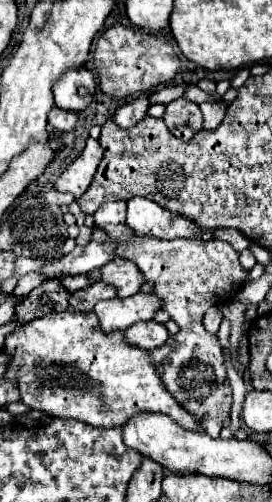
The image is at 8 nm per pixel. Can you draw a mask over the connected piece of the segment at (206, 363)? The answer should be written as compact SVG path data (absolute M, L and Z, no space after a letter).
M142 237L142 241L146 241L146 245L142 245L142 249L130 249L126 259L138 265L146 283L152 285L152 293L162 299L162 309L180 327L178 335L170 337L158 349L148 351L148 355L168 393L198 421L202 427L200 431L218 437L230 417L232 389L226 381L224 349L218 337L204 329L202 317L208 307L221 306L232 300L244 285L248 271L240 267L238 251L228 241L162 241L156 237Z

